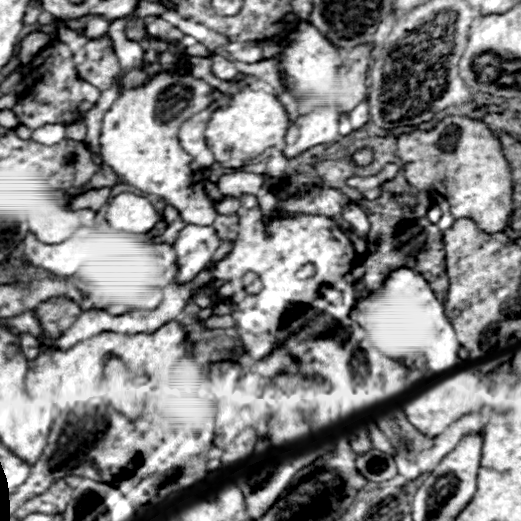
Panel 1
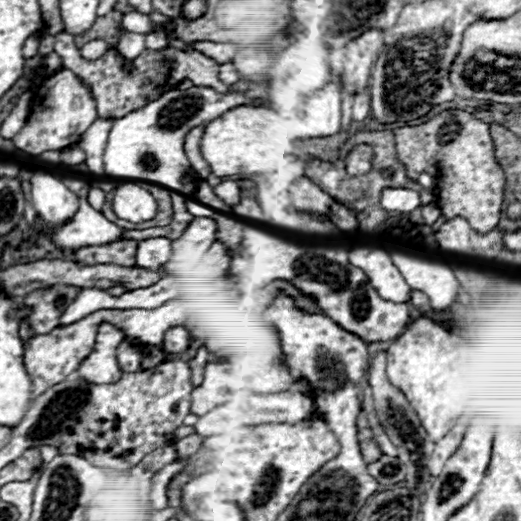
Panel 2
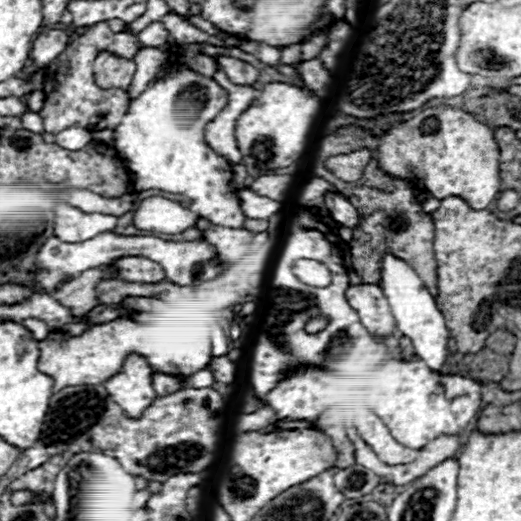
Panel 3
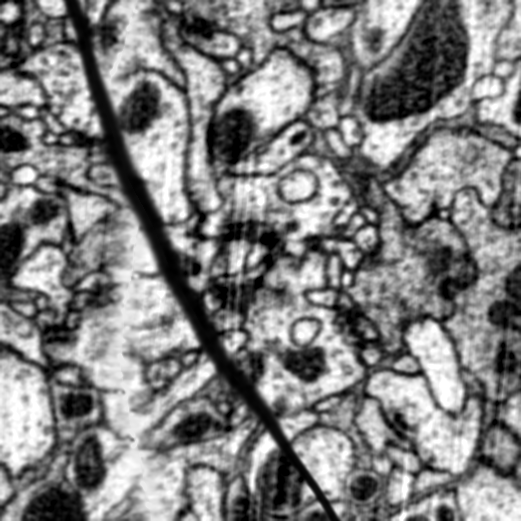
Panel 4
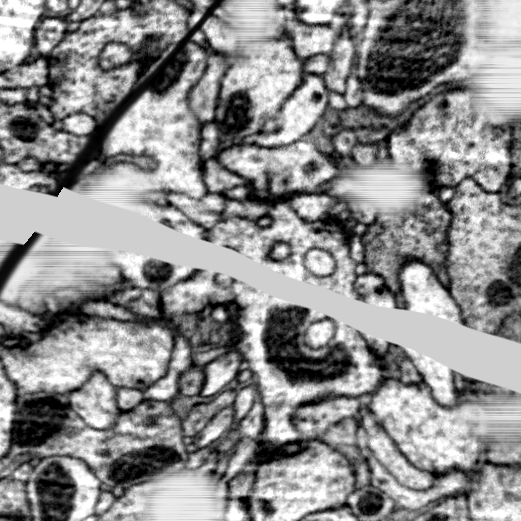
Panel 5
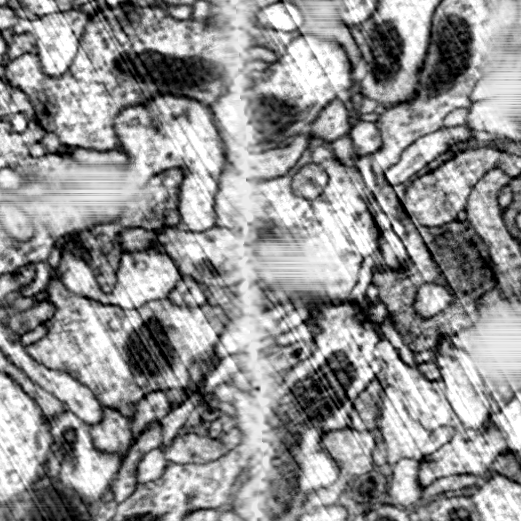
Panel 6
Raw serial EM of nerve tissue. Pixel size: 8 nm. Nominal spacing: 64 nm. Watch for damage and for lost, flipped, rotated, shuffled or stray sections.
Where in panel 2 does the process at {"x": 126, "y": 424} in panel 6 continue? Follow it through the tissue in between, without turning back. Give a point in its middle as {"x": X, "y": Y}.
{"x": 101, "y": 367}

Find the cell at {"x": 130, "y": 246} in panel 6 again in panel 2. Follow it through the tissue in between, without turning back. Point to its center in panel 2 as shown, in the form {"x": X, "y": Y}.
{"x": 123, "y": 253}

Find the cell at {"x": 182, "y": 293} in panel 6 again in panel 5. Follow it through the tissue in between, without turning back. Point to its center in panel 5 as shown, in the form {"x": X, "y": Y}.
{"x": 145, "y": 303}

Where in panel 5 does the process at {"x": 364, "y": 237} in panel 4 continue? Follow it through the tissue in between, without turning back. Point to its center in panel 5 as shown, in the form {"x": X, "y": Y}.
{"x": 364, "y": 211}

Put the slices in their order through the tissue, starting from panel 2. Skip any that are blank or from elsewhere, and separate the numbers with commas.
2, 1, 3, 5, 4, 6

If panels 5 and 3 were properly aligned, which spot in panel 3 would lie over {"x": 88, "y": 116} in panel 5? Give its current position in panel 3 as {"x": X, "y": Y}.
{"x": 84, "y": 130}

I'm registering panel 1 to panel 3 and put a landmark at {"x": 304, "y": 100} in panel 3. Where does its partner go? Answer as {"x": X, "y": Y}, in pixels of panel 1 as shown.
{"x": 276, "y": 100}

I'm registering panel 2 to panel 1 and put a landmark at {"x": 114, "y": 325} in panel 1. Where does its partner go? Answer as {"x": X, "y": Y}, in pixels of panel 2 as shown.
{"x": 113, "y": 303}

